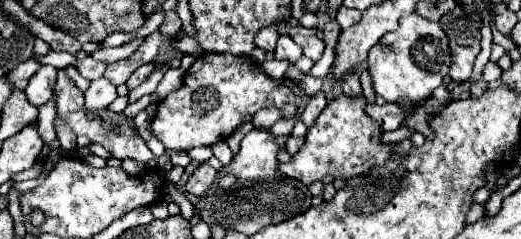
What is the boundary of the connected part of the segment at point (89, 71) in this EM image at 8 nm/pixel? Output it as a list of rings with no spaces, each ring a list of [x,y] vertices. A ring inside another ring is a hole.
[[[87,56],[83,60],[85,60],[85,62],[83,61],[83,65],[82,60],[78,61],[78,65],[79,71],[83,73],[82,75],[86,79],[92,81],[103,76],[103,73],[107,68],[106,63],[98,62],[94,60],[91,56]],[[84,63],[86,63],[86,65],[84,65]]]

